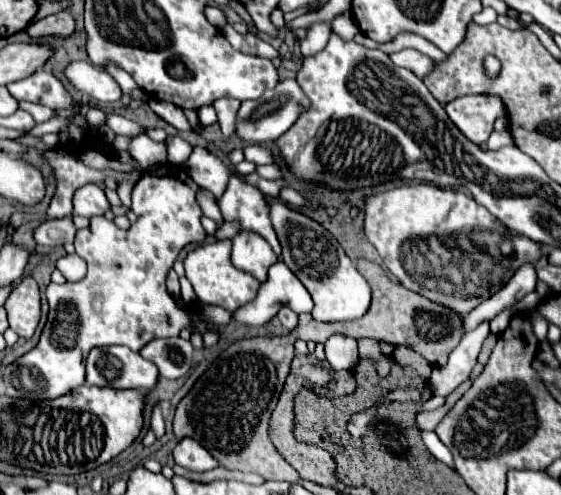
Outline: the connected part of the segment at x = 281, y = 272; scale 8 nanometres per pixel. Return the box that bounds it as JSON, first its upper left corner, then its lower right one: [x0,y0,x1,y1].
[232,260,312,326]

